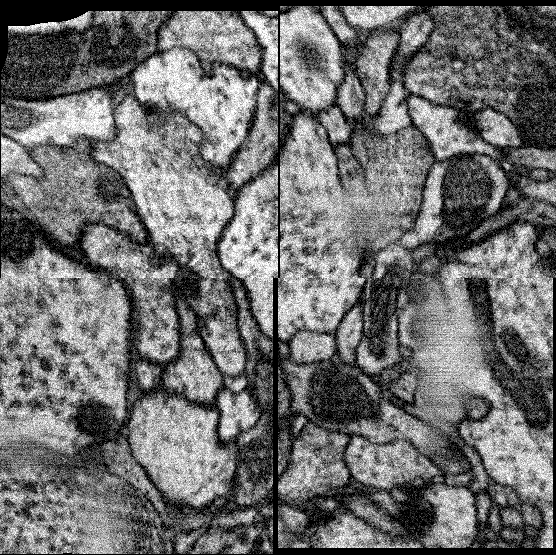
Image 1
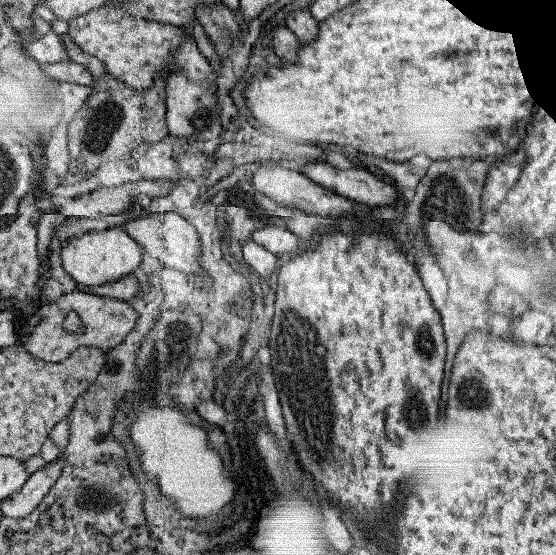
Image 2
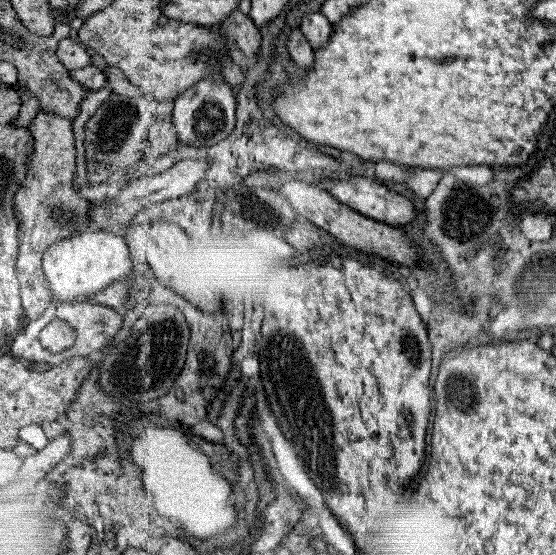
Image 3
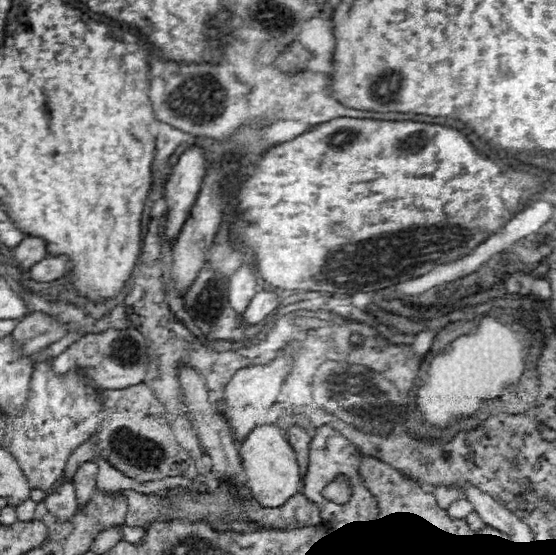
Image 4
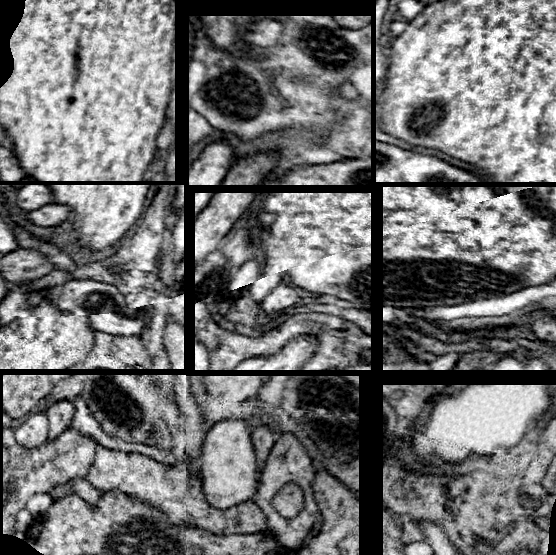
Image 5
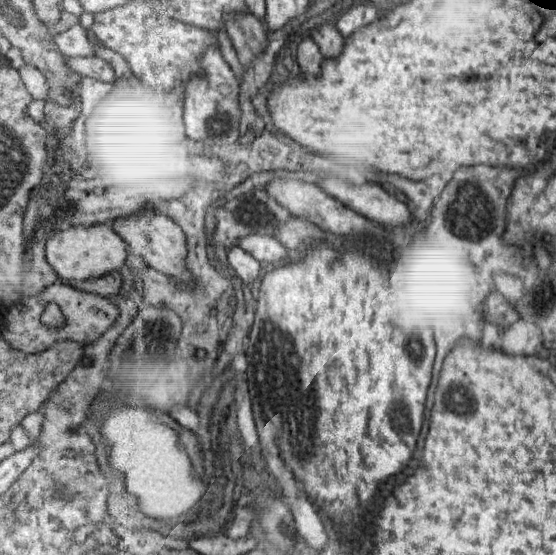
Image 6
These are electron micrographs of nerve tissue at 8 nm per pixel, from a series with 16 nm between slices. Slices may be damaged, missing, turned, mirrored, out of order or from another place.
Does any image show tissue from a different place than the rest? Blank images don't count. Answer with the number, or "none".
1

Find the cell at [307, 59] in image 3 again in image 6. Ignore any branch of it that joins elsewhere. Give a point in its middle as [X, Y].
[309, 57]

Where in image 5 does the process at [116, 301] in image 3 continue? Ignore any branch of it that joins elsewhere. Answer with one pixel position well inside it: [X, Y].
[266, 439]

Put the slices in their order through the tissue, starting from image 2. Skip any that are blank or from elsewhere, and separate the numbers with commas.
2, 6, 4, 5, 3

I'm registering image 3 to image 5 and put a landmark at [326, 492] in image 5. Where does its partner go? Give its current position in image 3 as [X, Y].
[69, 369]

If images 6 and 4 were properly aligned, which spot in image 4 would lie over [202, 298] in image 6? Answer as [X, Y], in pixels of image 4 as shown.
[299, 345]

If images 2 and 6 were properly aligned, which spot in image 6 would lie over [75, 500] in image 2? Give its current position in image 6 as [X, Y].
[40, 491]

